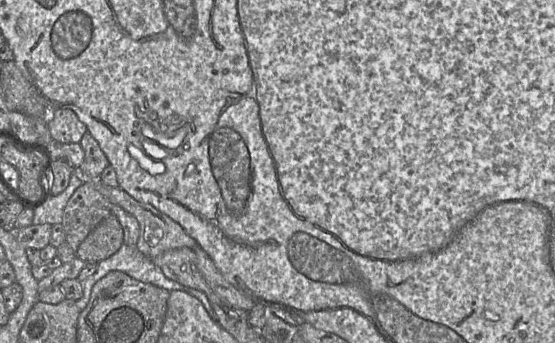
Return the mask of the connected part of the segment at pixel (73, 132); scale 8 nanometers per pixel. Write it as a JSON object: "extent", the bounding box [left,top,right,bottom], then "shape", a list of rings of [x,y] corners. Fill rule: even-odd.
{"extent":[47,109,88,144],"shape":[[[71,109],[47,112],[47,126],[52,139],[63,144],[80,143],[83,135],[88,131],[86,125]]]}

